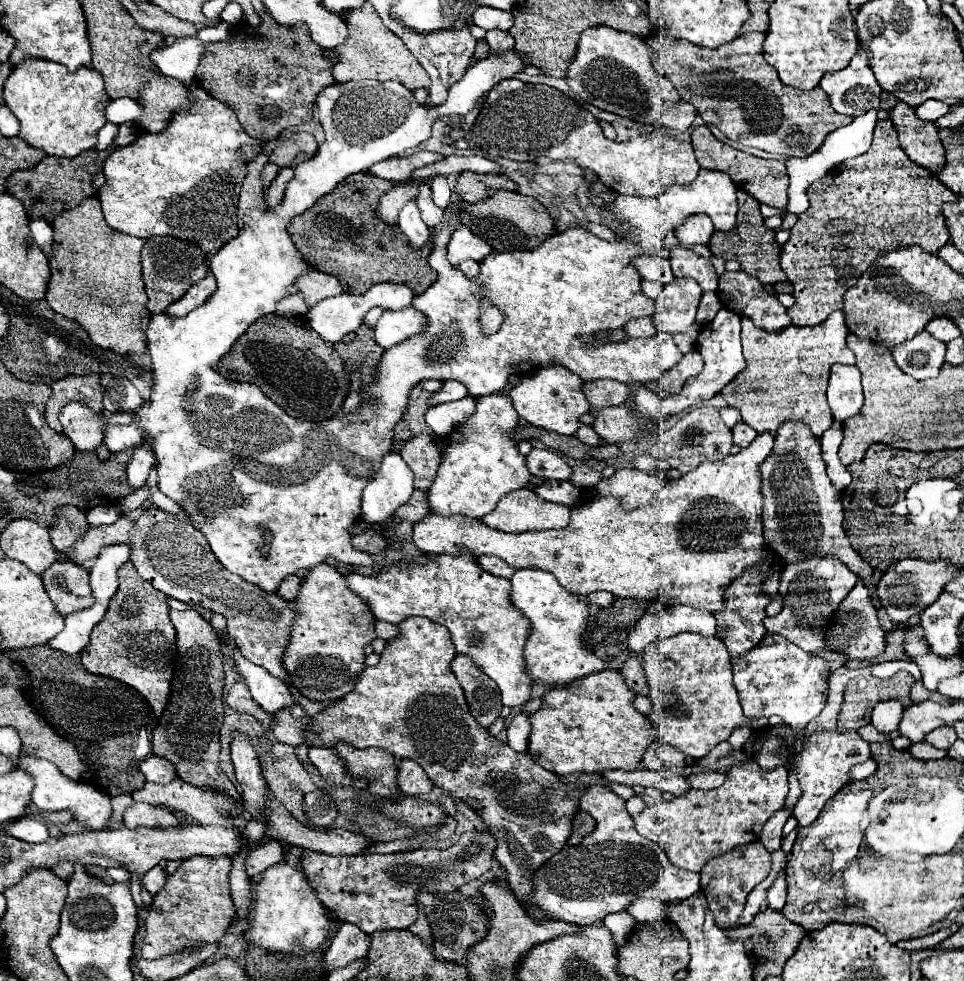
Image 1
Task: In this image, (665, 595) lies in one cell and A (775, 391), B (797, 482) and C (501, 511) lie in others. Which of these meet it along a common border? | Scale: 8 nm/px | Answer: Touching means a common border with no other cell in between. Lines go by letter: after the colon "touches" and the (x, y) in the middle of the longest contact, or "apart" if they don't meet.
A: touches (767, 432)
B: touches (761, 494)
C: touches (528, 530)

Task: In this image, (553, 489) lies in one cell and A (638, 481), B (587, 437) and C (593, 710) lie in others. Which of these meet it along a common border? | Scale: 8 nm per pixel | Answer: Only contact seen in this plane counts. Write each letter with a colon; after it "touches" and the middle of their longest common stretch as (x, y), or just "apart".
A: touches (579, 496)
B: apart
C: apart

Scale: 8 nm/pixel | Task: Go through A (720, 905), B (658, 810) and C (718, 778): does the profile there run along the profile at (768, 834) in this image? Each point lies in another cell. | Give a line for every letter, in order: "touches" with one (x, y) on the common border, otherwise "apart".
A: touches (764, 846)
B: touches (768, 819)
C: apart

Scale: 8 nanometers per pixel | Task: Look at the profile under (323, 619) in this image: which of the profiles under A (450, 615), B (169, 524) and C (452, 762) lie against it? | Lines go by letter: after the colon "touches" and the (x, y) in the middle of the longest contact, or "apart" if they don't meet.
A: touches (360, 598)
B: touches (287, 641)
C: touches (349, 691)

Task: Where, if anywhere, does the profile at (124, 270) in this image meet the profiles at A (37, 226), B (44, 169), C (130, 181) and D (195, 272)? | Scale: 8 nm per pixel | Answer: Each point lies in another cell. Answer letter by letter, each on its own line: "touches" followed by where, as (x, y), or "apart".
A: touches (51, 238)
B: touches (72, 207)
C: touches (112, 227)
D: touches (142, 279)

